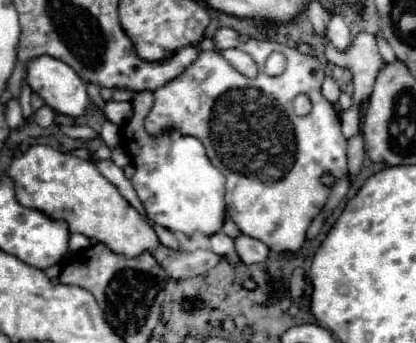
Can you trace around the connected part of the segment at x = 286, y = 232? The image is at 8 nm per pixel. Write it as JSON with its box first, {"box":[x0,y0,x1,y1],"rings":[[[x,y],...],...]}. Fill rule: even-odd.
{"box":[145,27,347,251],"rings":[[[221,27],[217,31],[215,41],[219,49],[237,47],[247,51],[259,67],[257,77],[245,77],[239,71],[235,71],[219,53],[199,49],[197,59],[179,77],[153,91],[155,103],[149,115],[145,117],[145,129],[149,135],[159,135],[165,127],[179,127],[181,133],[201,139],[209,161],[227,179],[225,215],[231,217],[245,235],[263,241],[271,251],[297,251],[305,241],[311,221],[317,217],[331,191],[325,185],[321,185],[319,177],[325,171],[329,171],[335,179],[341,179],[347,173],[347,139],[341,135],[339,117],[333,105],[321,95],[325,67],[319,63],[319,59],[301,55],[297,49],[275,41],[249,39],[247,43],[243,43],[239,39],[239,33],[229,27]],[[273,51],[279,51],[287,57],[287,67],[277,77],[271,77],[263,71],[265,61]],[[299,93],[309,95],[313,103],[313,111],[305,117],[293,113],[293,99]]]}

